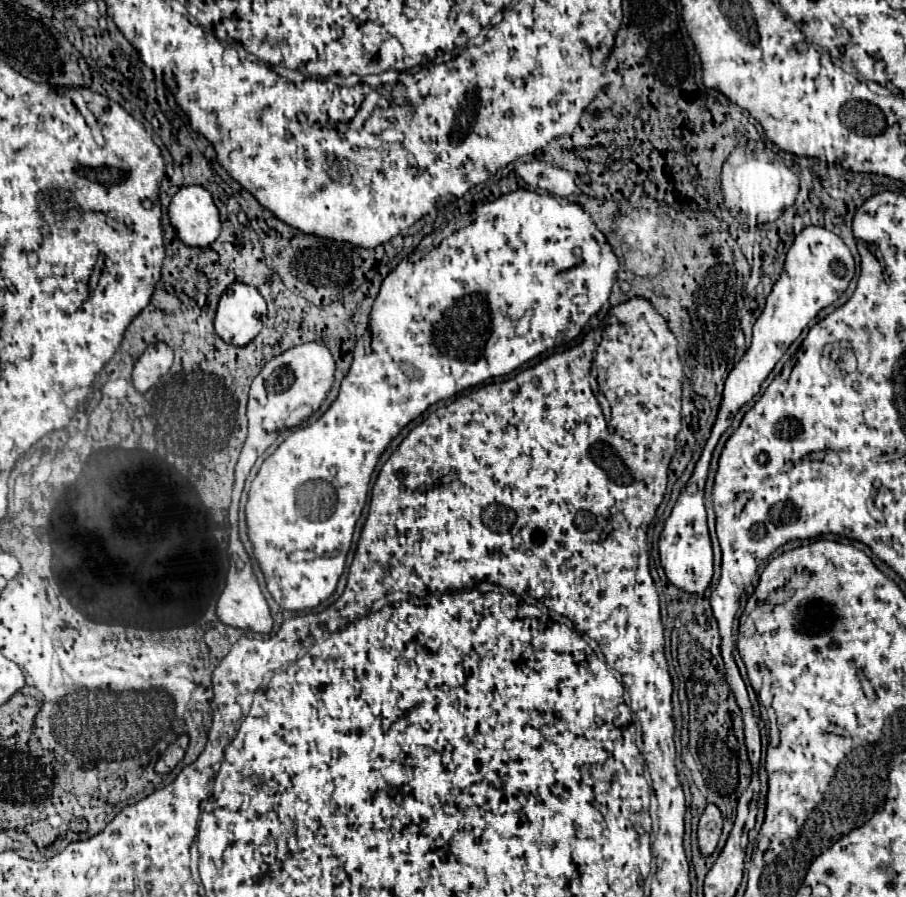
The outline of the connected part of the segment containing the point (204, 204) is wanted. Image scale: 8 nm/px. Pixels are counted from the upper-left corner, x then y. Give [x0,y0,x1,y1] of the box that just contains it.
[169,187,221,247]

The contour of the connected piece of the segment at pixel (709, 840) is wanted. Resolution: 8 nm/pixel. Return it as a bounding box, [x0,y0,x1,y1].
[697,805,723,857]

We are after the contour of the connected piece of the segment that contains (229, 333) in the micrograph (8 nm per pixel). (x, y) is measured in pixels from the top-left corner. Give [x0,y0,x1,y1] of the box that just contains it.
[215,283,267,345]

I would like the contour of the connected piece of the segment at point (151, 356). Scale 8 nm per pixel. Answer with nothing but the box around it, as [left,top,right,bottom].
[133,343,173,391]

